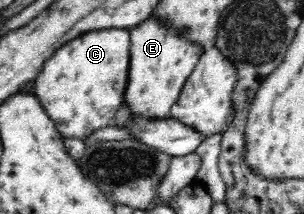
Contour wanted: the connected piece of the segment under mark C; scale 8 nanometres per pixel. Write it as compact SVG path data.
M106 27L92 29L62 43L48 60L44 61L40 74L35 79L37 100L54 121L63 137L84 140L96 130L112 124L116 111L125 102L128 76L130 76L130 28Z

